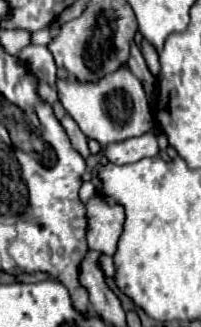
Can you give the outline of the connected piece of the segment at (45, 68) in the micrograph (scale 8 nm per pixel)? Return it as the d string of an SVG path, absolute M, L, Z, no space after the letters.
M25 46L19 54L19 60L23 62L23 66L29 66L37 82L55 84L57 66L55 60L51 60L51 52L47 52L45 46Z

